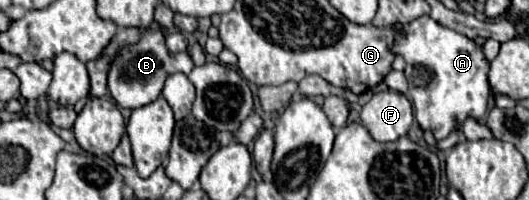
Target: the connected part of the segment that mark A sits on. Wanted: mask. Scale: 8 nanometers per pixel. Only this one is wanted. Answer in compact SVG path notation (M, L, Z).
M420 16L402 28L406 28L406 38L398 40L394 50L406 60L404 74L410 82L412 108L420 128L424 132L430 130L436 140L442 140L450 132L460 130L466 118L484 118L490 98L486 78L490 62L482 46L456 30L436 24L430 16Z

